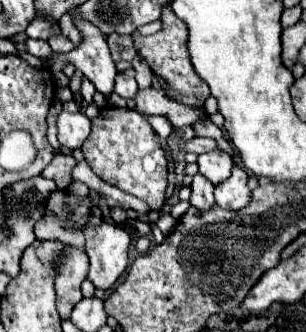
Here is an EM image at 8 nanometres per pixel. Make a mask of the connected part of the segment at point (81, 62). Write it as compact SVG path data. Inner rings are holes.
M77 19L75 25L83 33L83 43L75 47L71 53L55 55L51 61L51 71L61 69L65 63L73 63L75 69L81 71L95 85L97 93L105 97L105 107L111 107L109 95L113 93L117 69L109 55L107 41L95 25L89 25L89 21Z

